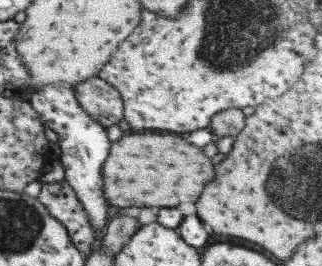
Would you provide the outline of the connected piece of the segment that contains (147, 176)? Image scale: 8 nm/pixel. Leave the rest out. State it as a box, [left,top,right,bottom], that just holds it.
[103,134,213,208]

